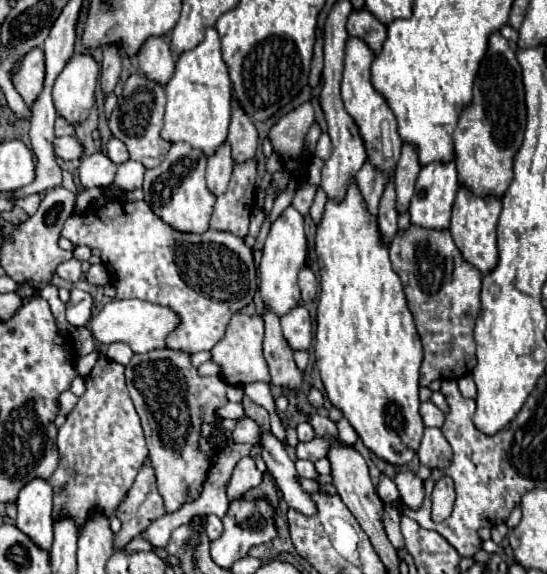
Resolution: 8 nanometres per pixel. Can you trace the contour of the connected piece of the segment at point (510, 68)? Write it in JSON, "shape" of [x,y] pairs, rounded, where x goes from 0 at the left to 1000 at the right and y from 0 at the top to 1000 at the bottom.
{"shape":[[[903,56],[896,59],[888,98],[867,139],[867,167],[848,185],[837,220],[830,226],[830,268],[834,268],[834,286],[837,286],[837,317],[852,321],[874,341],[888,341],[888,338],[918,341],[936,317],[936,282],[940,282],[936,261],[943,268],[943,261],[951,258],[958,216],[962,216],[962,185],[958,185],[954,122],[951,122],[951,111],[943,105],[943,94],[932,73],[918,66],[914,56]]]}

